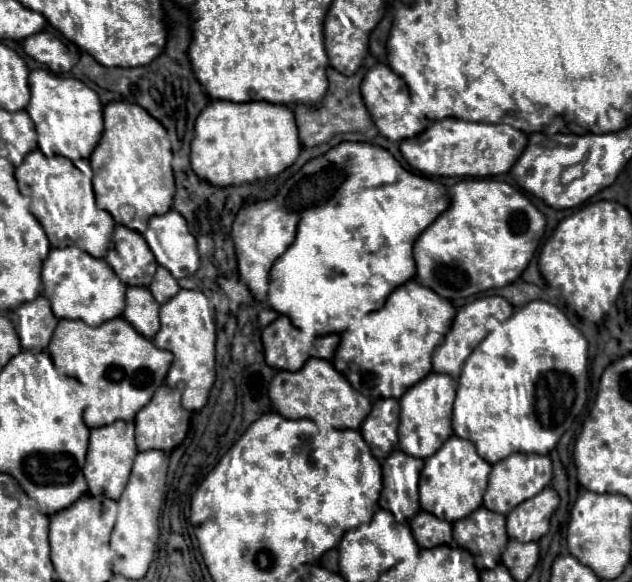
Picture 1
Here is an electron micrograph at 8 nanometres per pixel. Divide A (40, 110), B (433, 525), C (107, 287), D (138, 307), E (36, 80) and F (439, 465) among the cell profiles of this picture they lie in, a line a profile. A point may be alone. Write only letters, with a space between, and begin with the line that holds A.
A E
B
C
D
F

